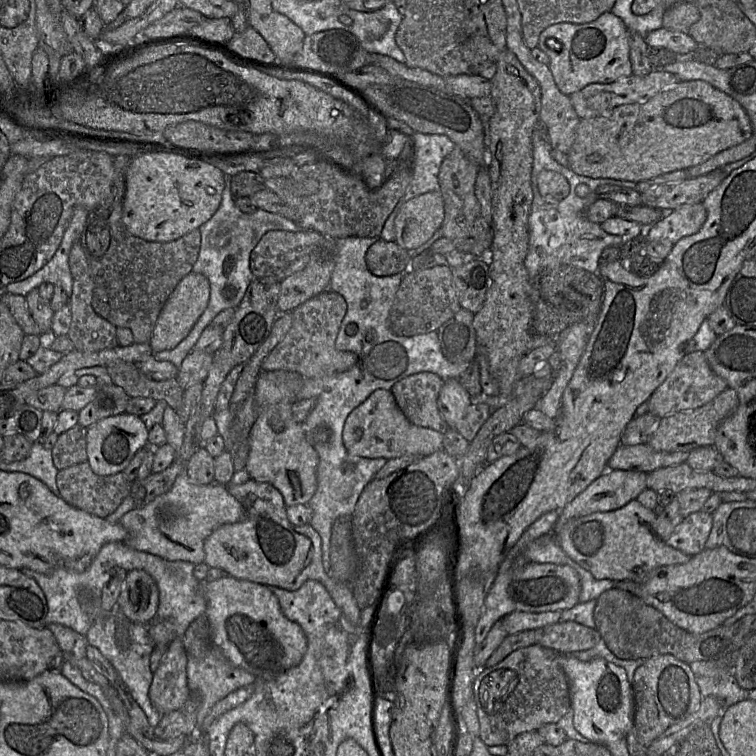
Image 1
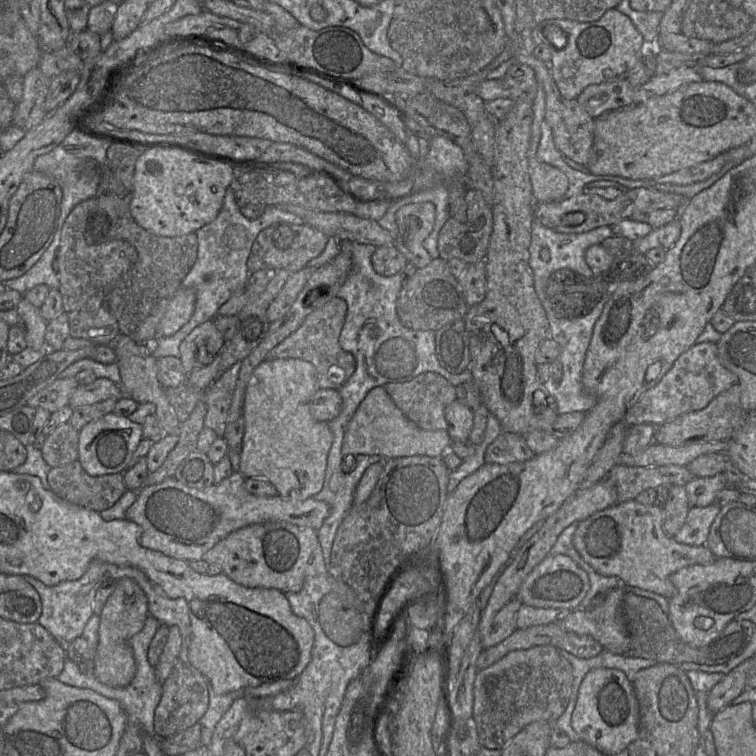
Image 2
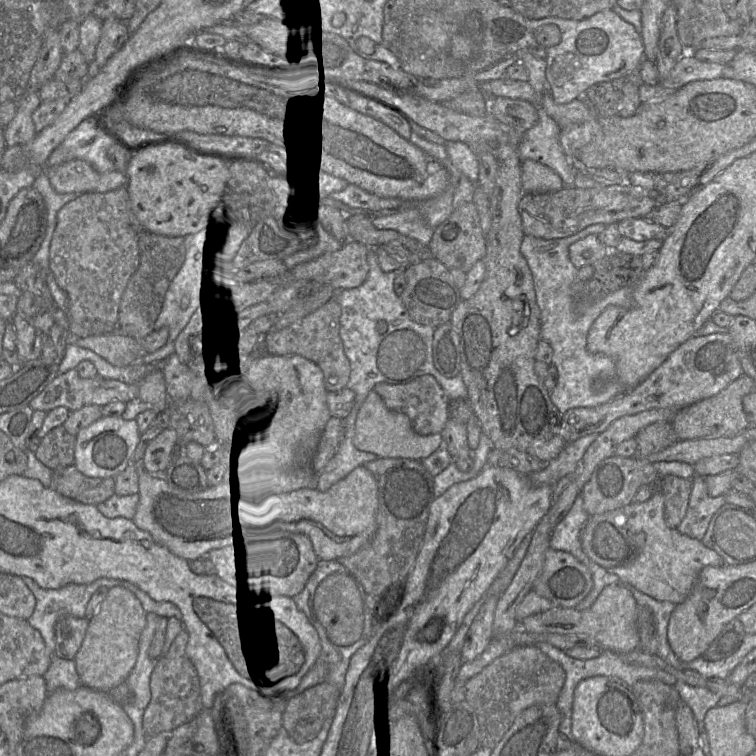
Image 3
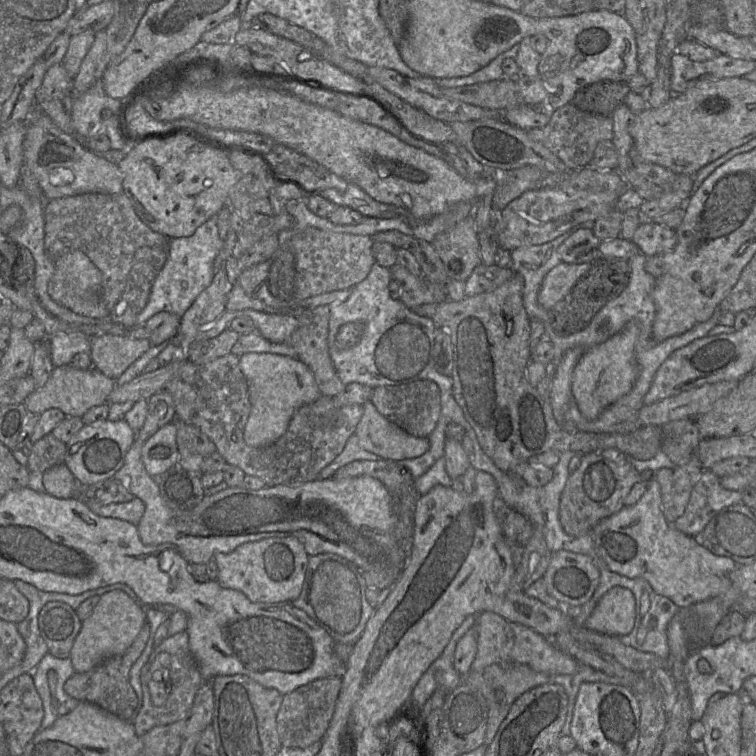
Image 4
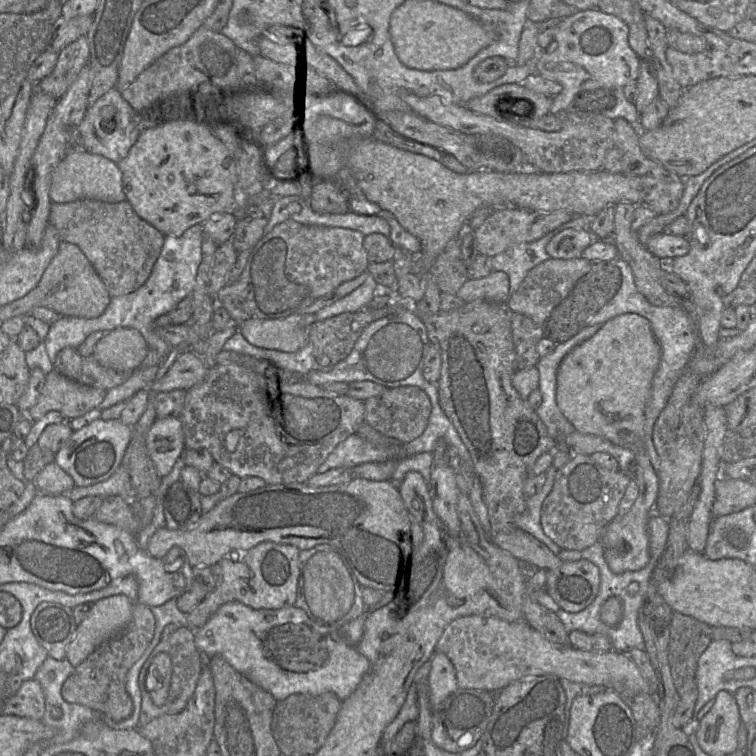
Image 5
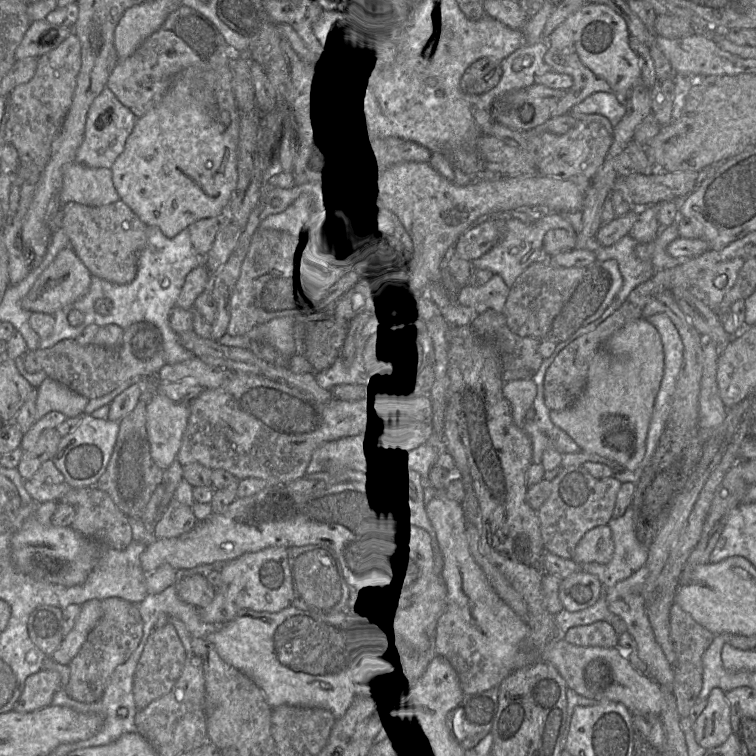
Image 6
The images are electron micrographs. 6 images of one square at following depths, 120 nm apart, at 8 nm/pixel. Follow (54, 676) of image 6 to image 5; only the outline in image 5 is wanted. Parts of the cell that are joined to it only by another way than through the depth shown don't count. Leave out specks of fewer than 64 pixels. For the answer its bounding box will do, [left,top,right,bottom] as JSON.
[3,679,45,720]

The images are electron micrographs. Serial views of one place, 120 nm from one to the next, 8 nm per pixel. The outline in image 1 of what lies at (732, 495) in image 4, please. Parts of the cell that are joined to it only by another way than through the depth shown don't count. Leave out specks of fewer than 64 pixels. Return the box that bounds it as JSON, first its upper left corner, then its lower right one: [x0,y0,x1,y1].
[666,511,712,557]

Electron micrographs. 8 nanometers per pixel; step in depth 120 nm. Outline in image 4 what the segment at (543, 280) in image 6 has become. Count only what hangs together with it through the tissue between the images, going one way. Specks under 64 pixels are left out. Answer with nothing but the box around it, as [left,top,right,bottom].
[538,263,591,311]

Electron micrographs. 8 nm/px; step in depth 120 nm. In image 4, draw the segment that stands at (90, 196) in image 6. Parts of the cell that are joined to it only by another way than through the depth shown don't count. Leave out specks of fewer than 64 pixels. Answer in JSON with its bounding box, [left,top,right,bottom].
[24,110,123,200]

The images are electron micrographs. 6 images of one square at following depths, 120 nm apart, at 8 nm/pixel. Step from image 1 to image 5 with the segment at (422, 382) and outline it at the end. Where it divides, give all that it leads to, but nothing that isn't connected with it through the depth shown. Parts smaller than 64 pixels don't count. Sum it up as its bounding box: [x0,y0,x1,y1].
[365,386,432,443]

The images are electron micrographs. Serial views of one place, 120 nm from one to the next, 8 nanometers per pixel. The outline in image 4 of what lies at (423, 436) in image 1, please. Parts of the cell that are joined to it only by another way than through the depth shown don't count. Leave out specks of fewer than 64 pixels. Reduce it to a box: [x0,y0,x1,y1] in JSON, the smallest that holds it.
[355,400,430,460]

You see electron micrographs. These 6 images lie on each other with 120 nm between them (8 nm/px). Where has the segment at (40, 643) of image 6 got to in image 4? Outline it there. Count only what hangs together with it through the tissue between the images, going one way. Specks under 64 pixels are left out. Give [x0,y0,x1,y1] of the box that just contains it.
[38,601,82,659]

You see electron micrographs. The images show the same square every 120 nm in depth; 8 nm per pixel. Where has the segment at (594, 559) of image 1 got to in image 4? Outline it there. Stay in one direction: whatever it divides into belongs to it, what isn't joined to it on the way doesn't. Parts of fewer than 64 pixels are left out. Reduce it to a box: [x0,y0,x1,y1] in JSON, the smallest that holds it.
[592,479,738,608]

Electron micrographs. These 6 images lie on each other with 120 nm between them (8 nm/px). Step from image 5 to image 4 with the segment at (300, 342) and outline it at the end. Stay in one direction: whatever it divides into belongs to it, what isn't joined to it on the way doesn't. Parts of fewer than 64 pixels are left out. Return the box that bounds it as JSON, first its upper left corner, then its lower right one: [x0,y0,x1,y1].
[243,310,298,343]

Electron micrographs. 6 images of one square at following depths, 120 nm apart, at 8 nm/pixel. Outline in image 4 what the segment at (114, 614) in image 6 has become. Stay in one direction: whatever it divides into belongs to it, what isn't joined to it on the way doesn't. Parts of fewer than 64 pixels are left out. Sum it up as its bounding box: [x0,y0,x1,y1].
[65,621,150,721]

